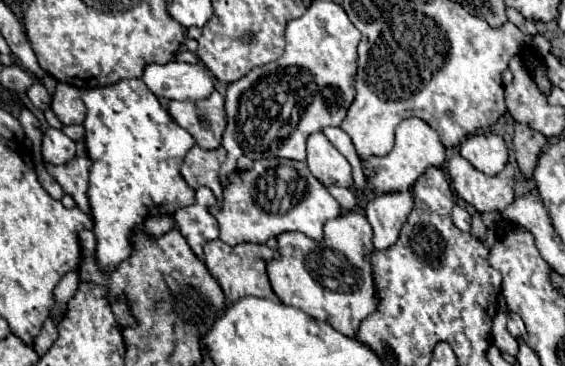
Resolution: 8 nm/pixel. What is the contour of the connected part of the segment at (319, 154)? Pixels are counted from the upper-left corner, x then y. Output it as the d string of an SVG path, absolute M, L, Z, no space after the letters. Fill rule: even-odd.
M322 132L310 136L306 164L324 186L342 186L342 188L354 186L352 168L348 160L328 142L328 138Z

